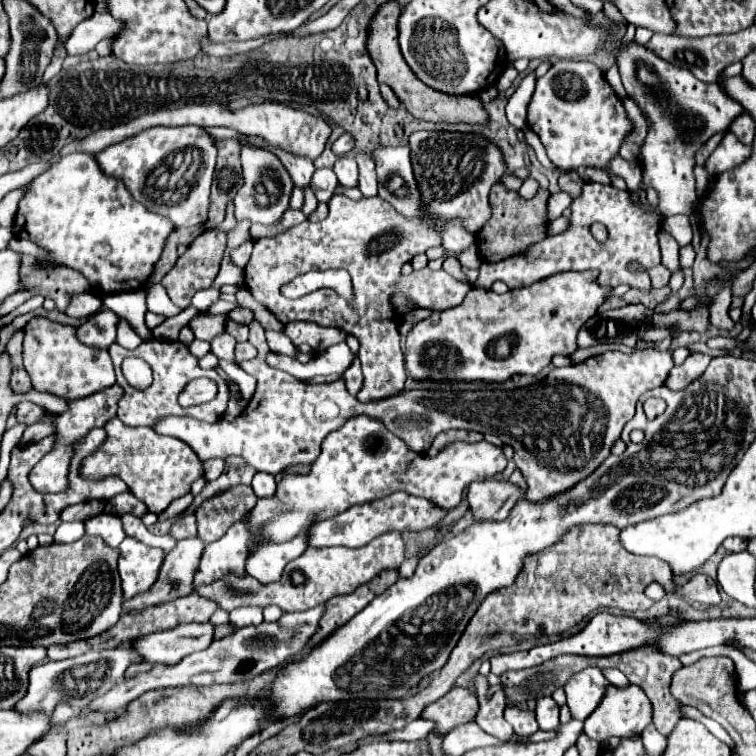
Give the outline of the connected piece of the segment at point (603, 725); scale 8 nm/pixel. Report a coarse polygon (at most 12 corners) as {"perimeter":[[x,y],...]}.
{"perimeter":[[610,686],[586,718],[596,742],[632,738],[652,722],[640,686]]}

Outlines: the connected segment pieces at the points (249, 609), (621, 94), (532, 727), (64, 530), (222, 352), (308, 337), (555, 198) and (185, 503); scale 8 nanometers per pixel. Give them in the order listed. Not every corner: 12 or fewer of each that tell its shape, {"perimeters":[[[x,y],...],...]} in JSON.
{"perimeters":[[[244,606],[230,612],[238,628],[260,624],[262,608]],[[614,64],[606,72],[606,80],[612,84],[618,98],[626,98],[626,91],[618,66]],[[508,706],[504,718],[518,736],[538,730],[532,710]],[[62,522],[54,542],[74,542],[84,536],[84,522]],[[218,334],[210,340],[210,350],[218,358],[234,360],[234,342],[230,334]],[[288,322],[282,330],[314,354],[346,340],[346,332],[314,322]],[[562,190],[548,200],[548,222],[570,206],[572,198]],[[192,492],[174,500],[162,514],[160,520],[178,518],[192,504]]]}

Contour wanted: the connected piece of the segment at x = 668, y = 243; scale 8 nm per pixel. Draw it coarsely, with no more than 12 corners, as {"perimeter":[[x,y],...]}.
{"perimeter":[[658,232],[662,264],[674,272],[680,268],[678,244],[666,232]]}

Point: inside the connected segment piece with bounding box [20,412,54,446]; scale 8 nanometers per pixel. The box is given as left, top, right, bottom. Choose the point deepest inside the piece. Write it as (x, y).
(44, 428)

